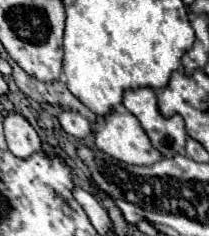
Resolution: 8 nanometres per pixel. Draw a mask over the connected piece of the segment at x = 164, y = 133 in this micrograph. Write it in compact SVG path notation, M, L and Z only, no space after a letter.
M151 88L127 90L123 96L123 106L133 116L137 116L141 128L149 136L149 142L161 152L163 158L177 156L183 152L187 132L181 122L181 116L163 118L157 110L155 92Z

